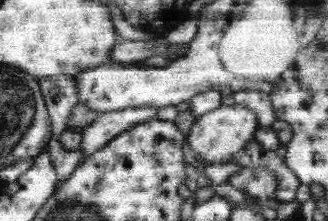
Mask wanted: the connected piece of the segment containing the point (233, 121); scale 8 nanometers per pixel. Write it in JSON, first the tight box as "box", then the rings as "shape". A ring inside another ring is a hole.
{"box":[186,105,259,162],"shape":[[[220,105],[215,110],[208,112],[198,118],[190,130],[190,136],[186,136],[192,150],[206,162],[231,162],[231,158],[242,150],[255,132],[259,130],[257,115],[242,105],[225,106]]]}

